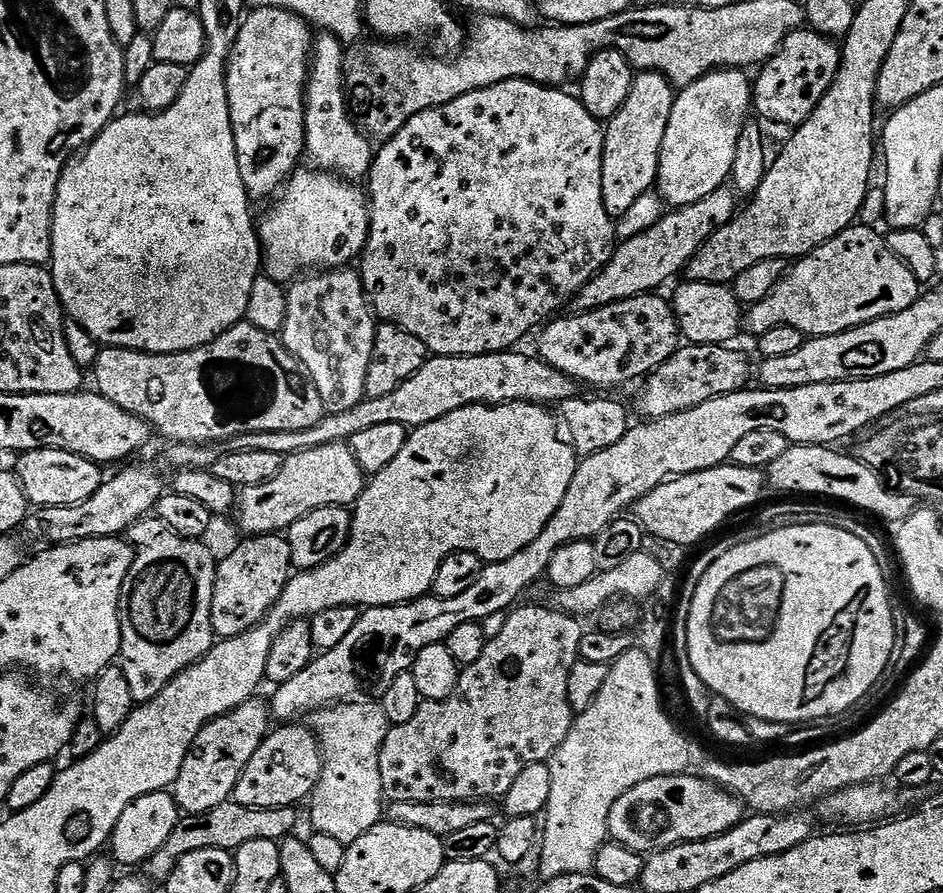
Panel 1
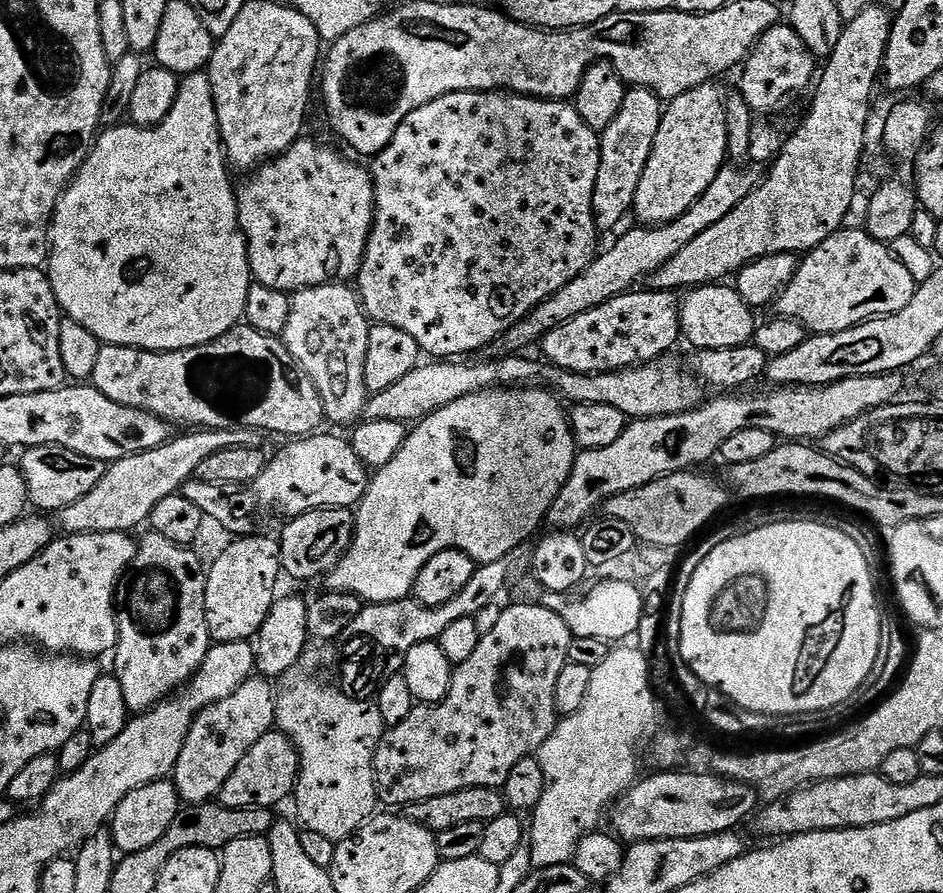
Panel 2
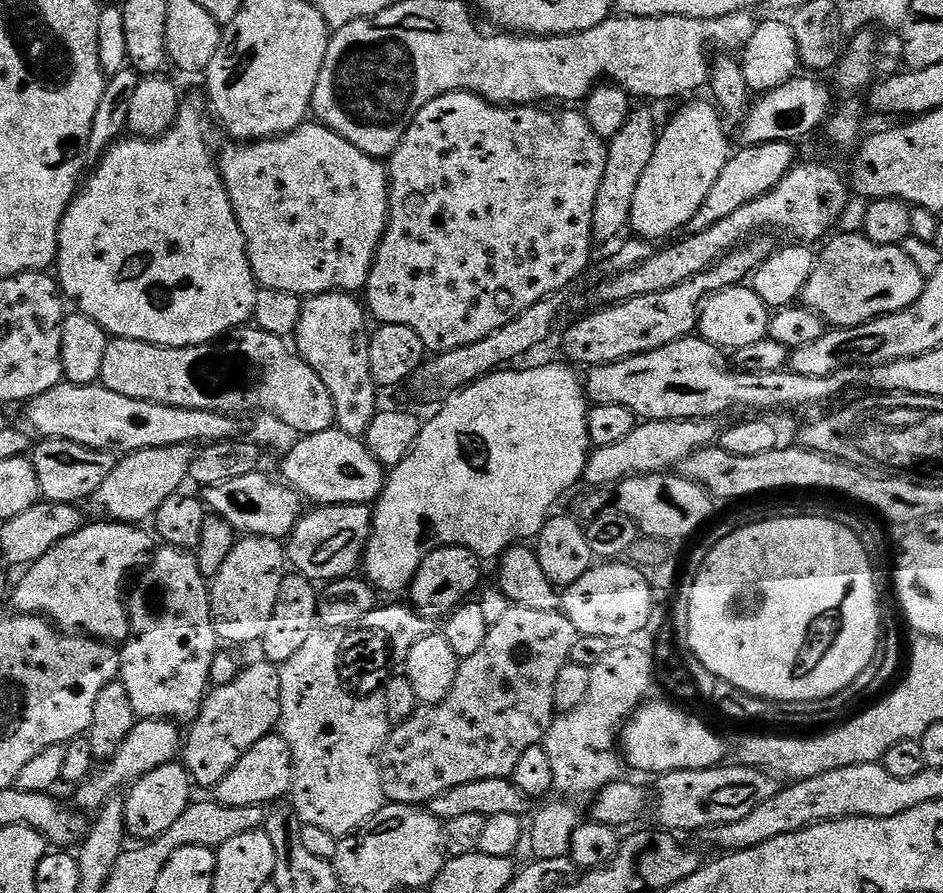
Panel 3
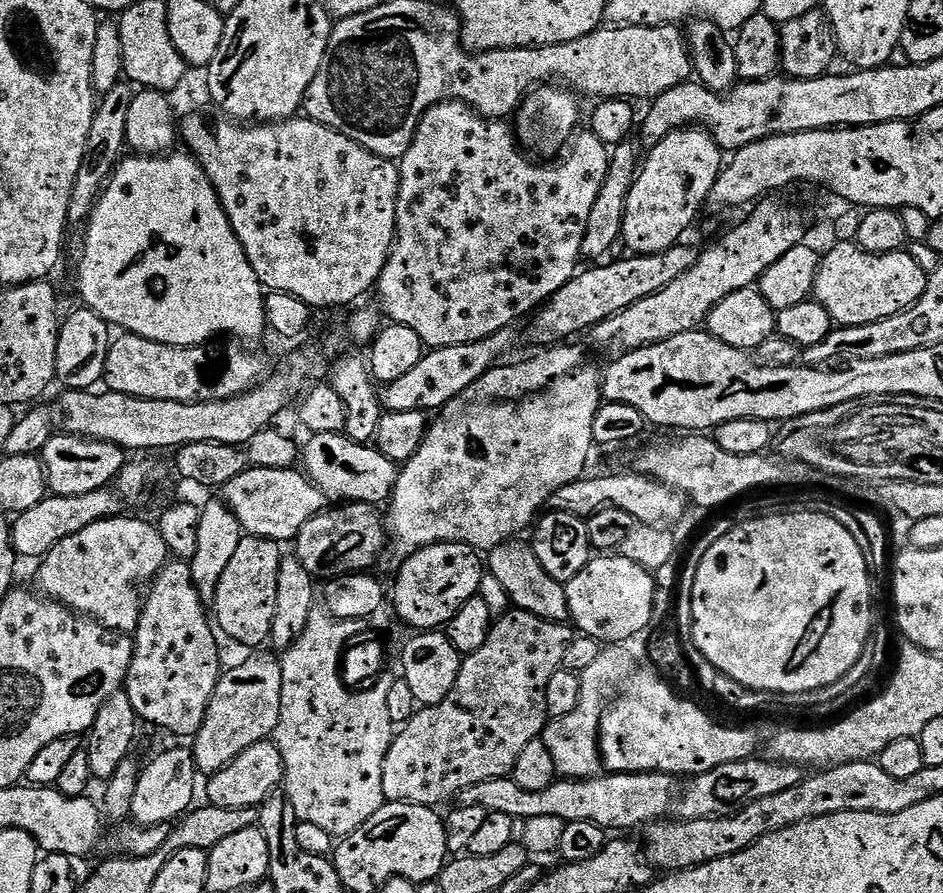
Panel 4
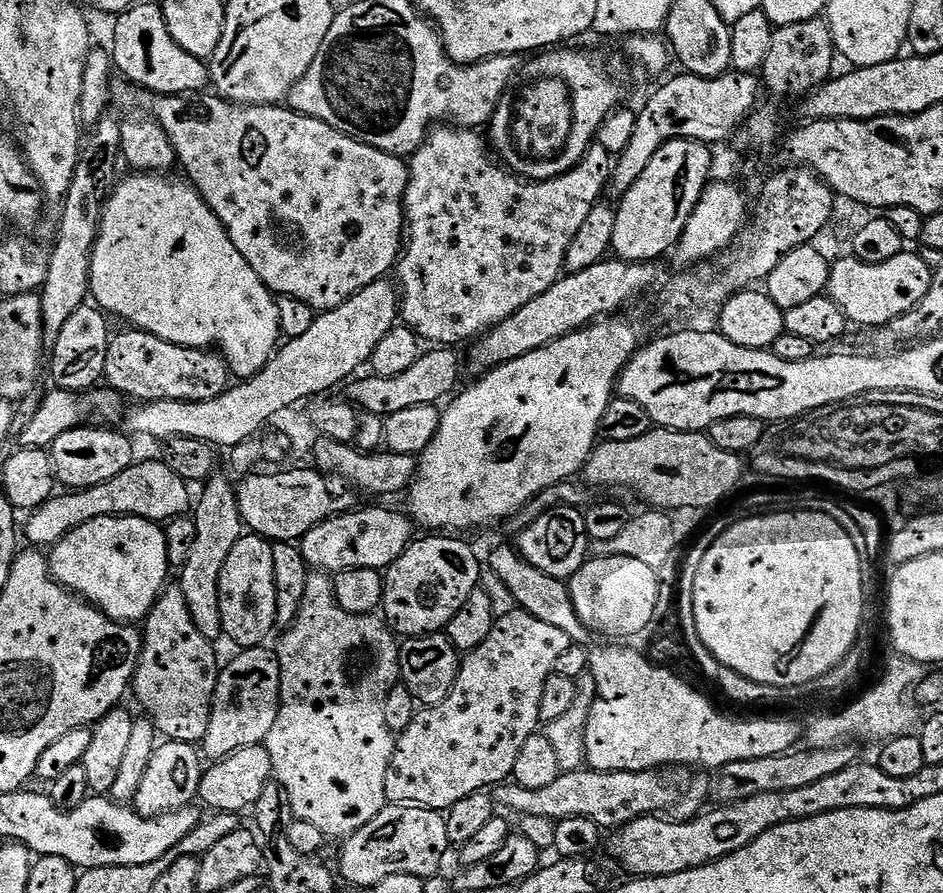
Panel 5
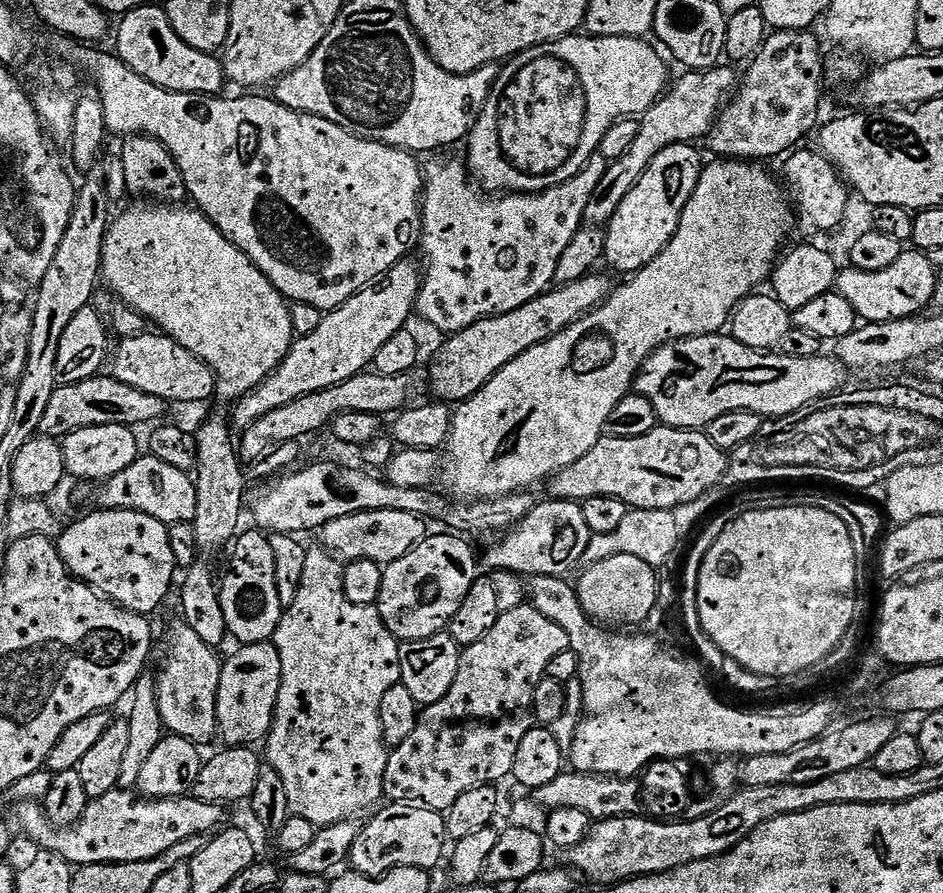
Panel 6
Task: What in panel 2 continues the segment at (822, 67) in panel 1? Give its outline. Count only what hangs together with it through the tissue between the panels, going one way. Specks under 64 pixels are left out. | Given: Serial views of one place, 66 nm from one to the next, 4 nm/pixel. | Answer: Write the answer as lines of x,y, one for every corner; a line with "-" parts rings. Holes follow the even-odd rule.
781,22
764,37
762,46
757,47
744,61
744,77
740,80
739,95
753,113
780,112
783,108
790,107
808,87
813,87
818,72
816,63
817,57
808,49
800,35
787,23

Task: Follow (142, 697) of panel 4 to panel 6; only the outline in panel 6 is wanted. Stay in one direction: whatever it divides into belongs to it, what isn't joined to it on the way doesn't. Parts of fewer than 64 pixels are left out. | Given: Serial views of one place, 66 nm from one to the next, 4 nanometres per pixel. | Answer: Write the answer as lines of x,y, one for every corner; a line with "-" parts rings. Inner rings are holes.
177,622
168,632
168,649
164,652
164,665
160,673
155,673
156,697
158,698
158,710
162,714
162,722
165,729
173,736
186,738
191,744
204,746
204,743
213,735
217,735
216,707
218,706
218,686
220,685
220,669
222,667
221,657
217,649
206,646
194,630
183,622

